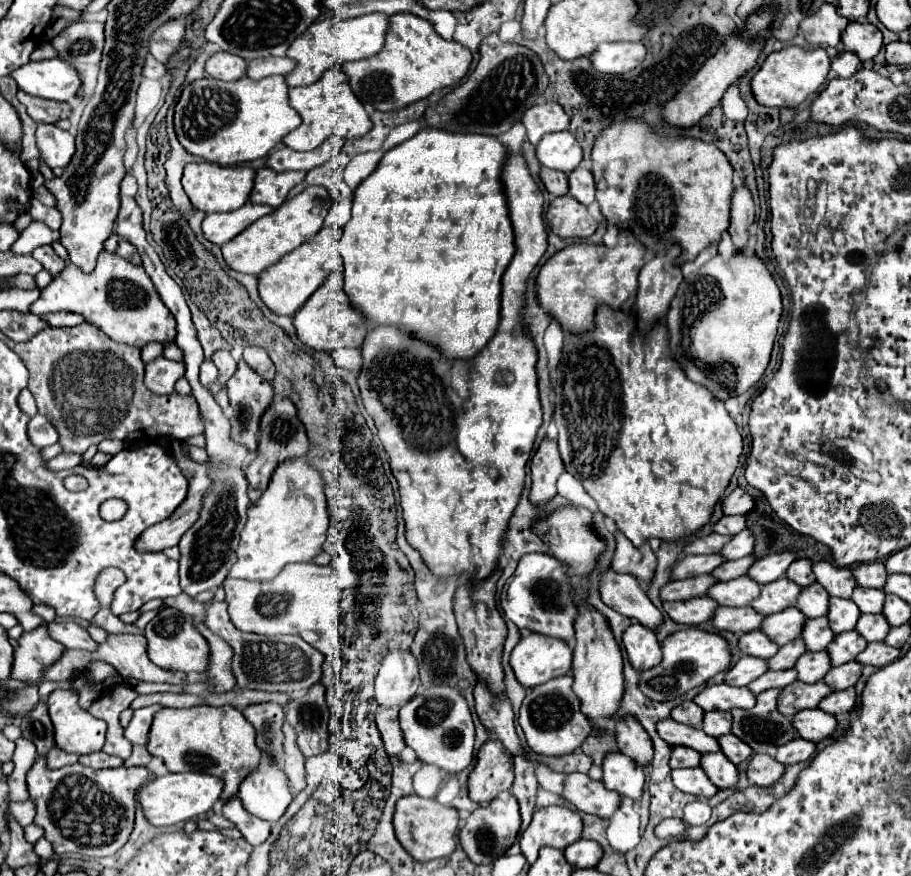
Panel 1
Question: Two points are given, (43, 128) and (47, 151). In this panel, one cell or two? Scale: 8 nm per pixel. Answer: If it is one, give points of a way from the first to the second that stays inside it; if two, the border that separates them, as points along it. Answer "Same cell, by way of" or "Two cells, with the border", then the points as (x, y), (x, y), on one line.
Same cell, by way of (41, 140)

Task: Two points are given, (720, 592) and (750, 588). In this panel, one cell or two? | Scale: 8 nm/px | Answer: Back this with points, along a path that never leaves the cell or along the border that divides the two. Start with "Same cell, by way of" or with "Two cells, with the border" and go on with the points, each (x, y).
Same cell, by way of (749, 587)

